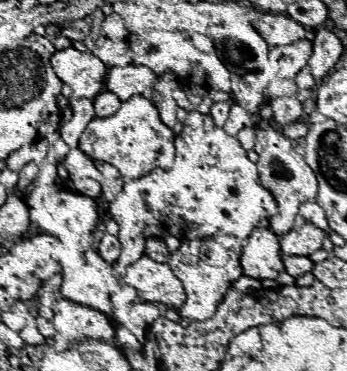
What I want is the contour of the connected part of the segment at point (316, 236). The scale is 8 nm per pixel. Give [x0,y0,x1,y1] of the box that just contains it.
[280,221,324,255]

